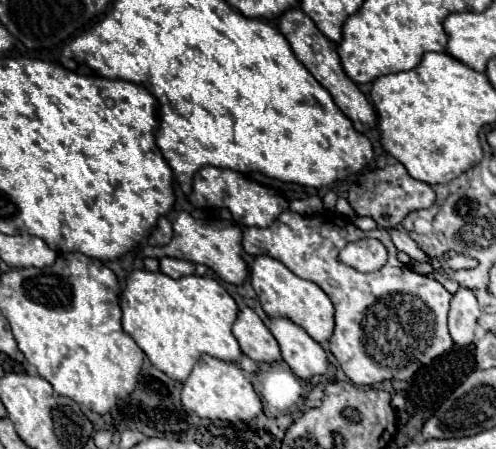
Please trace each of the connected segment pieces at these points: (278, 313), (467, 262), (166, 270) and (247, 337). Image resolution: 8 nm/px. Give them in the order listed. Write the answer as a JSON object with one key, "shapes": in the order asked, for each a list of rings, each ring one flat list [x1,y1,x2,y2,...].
{"shapes":[[[260,255,256,257,252,271,250,271,252,287,262,303,262,309,268,317,286,317,298,327,302,327,314,341,324,343,334,333,334,305,328,299,328,295,312,281,304,281,298,275,294,275,286,265,280,261]],[[456,255,456,257,450,257,446,261,448,261,450,269,472,269,472,267,476,267,476,261,472,257,466,257,466,255]],[[160,257,160,273,168,275,172,279,180,279,184,275,192,275,194,273,194,265,190,261,182,261,182,259]],[[242,309,238,313,232,331,242,353,256,363,276,363,282,359,278,341,252,309]]]}

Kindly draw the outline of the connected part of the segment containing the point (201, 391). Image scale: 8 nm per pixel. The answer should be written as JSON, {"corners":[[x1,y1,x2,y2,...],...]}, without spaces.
{"corners":[[210,355,202,357,192,369,190,377,184,381,182,403,204,419,220,421,250,421,262,411,262,401,256,395,252,383,248,381,246,371,242,371,234,363,226,363]]}

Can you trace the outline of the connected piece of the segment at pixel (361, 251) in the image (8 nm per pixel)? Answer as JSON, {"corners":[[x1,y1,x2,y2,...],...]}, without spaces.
{"corners":[[360,239,342,249,340,261,356,271,372,273,386,263,386,249,378,239]]}

